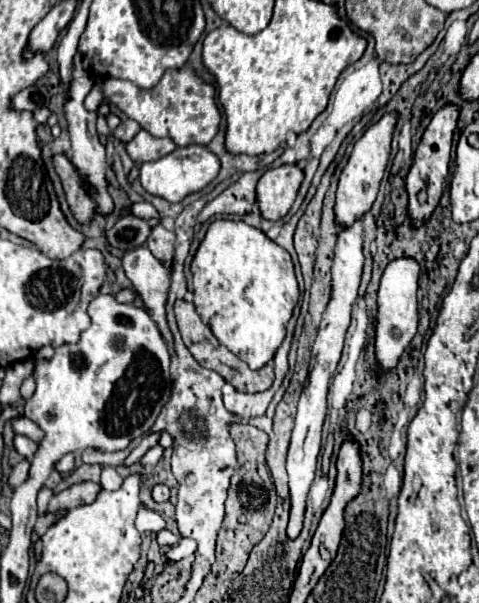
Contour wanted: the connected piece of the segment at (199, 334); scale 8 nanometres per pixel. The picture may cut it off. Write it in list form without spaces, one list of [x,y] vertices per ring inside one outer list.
[[[176,300],[174,312],[176,312],[176,322],[178,322],[178,330],[180,330],[180,334],[182,334],[182,340],[184,340],[186,348],[192,352],[192,356],[196,358],[196,362],[200,362],[200,366],[218,372],[226,382],[230,382],[230,384],[232,384],[236,390],[240,390],[240,392],[264,392],[264,390],[268,390],[268,388],[272,386],[272,382],[274,382],[272,364],[266,364],[266,366],[260,368],[260,370],[248,368],[248,364],[244,364],[242,360],[238,360],[226,346],[222,346],[222,344],[214,338],[212,330],[210,330],[206,324],[202,324],[202,320],[200,320],[200,316],[196,314],[192,302]]]

